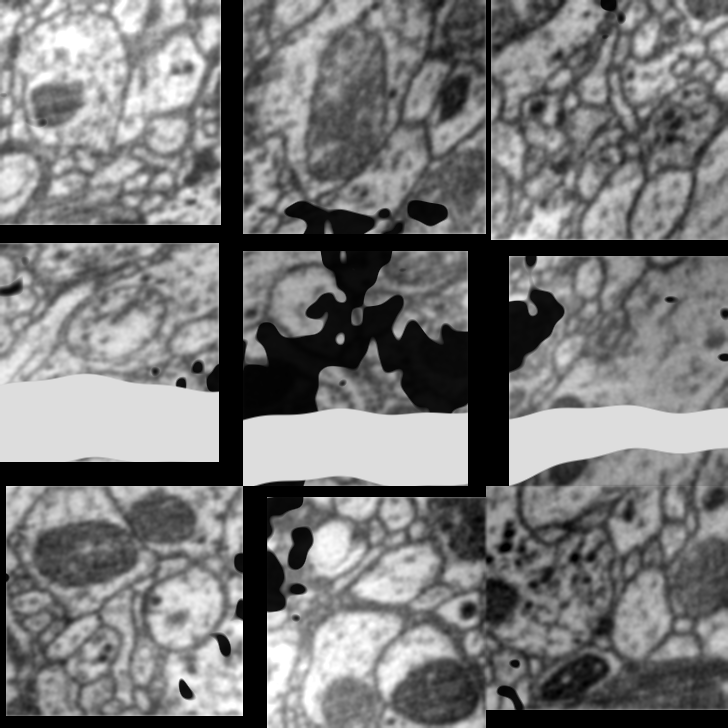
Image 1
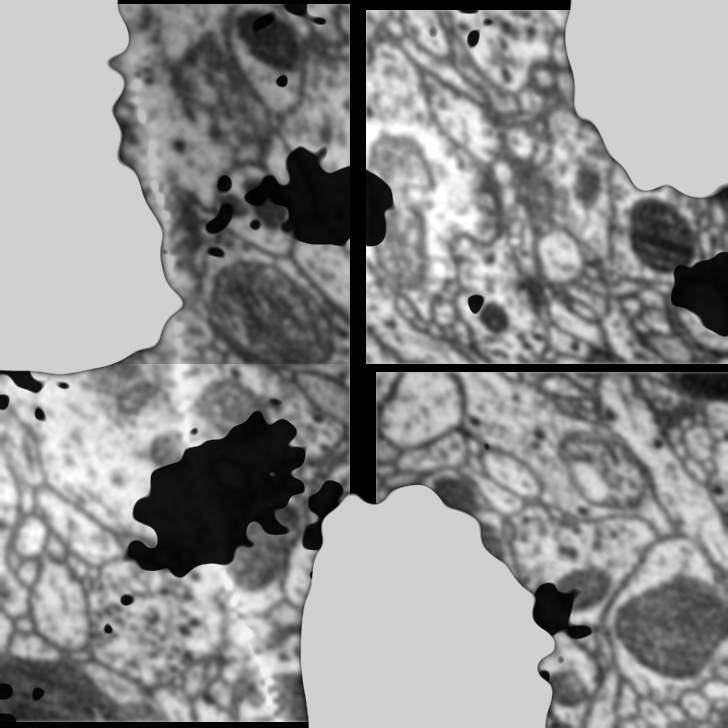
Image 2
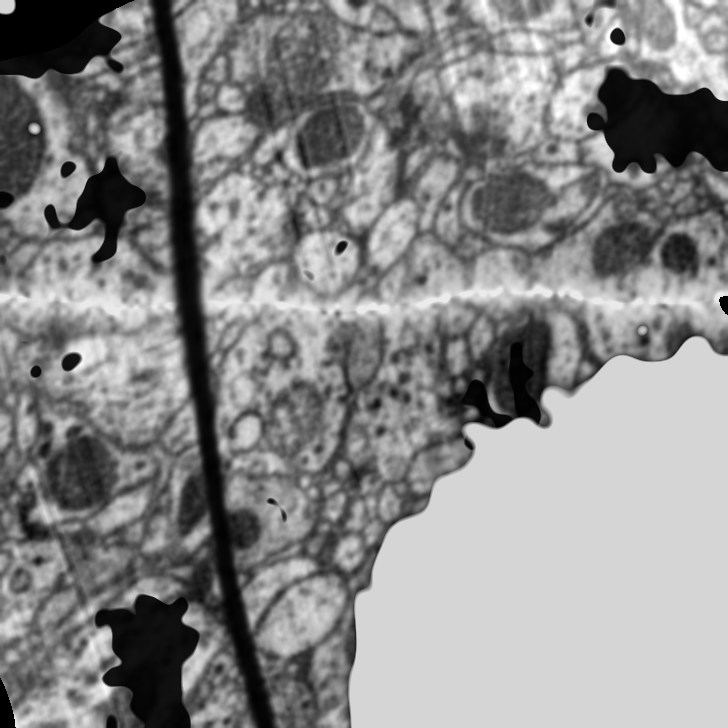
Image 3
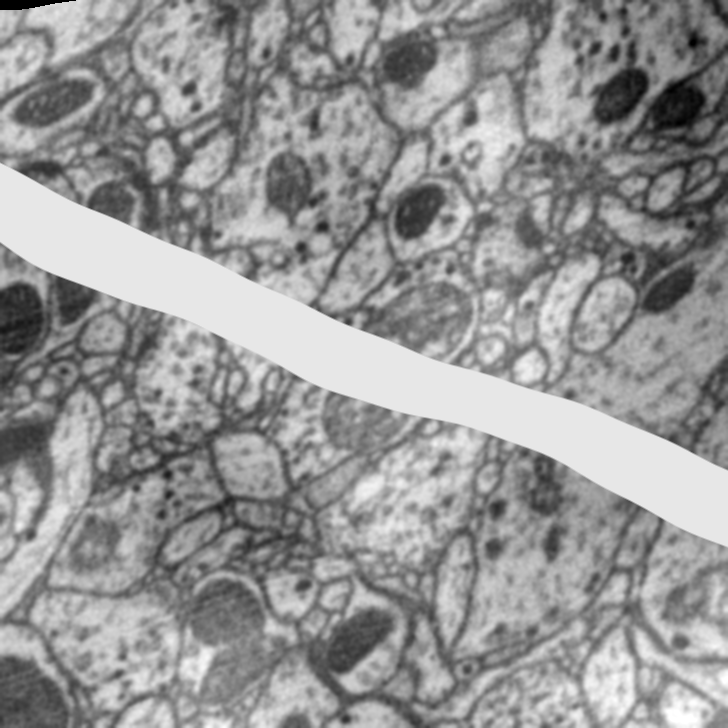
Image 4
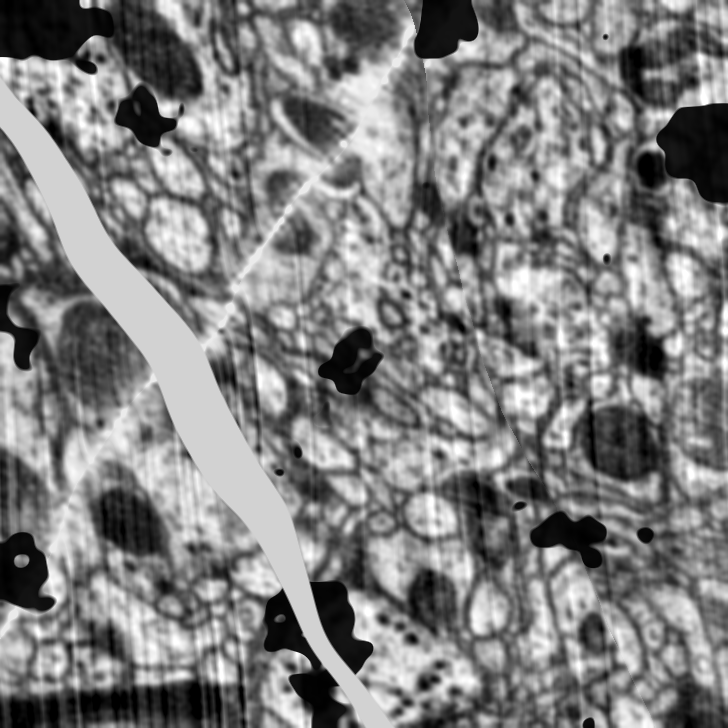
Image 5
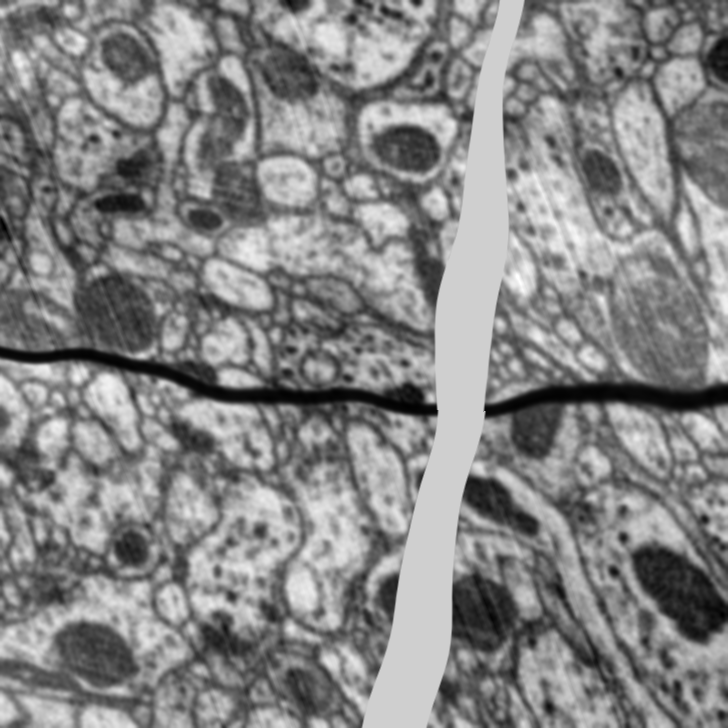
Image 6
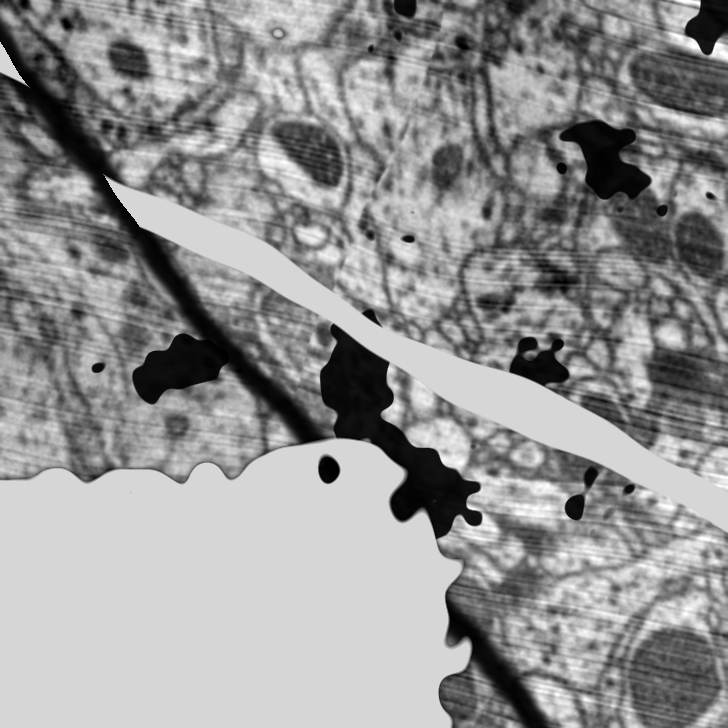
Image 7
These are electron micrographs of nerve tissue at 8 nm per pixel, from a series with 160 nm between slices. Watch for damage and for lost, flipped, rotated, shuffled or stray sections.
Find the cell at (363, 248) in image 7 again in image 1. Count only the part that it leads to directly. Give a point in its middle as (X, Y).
(128, 328)

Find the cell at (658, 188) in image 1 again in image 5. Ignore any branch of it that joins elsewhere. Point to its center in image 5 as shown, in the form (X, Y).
(176, 231)

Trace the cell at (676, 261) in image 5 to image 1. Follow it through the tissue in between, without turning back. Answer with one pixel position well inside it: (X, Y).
(169, 134)

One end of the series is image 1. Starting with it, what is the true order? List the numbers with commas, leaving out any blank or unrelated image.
1, 2, 4, 7, 3, 6, 5

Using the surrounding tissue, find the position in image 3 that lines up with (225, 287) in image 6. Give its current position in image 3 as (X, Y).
(379, 240)

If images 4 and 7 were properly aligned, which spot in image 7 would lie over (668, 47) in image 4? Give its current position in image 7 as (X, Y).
(62, 3)

